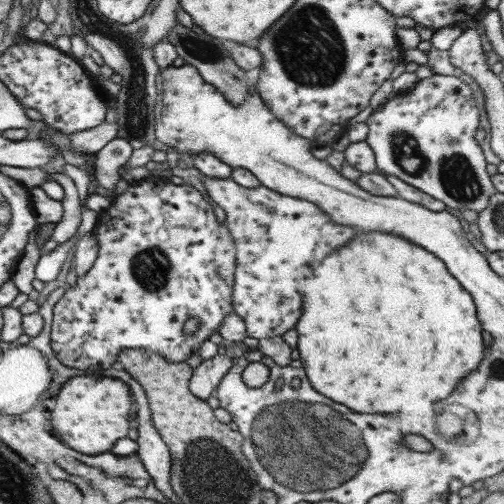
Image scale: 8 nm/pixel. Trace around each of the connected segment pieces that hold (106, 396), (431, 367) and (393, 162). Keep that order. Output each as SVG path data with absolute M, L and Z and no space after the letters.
M95 375L74 376L64 382L64 386L60 388L60 392L54 396L56 399L56 408L52 410L52 422L56 426L56 430L62 434L62 442L66 442L70 448L82 452L82 454L102 454L102 452L110 452L112 446L120 440L126 438L130 432L130 389L120 379L112 377L102 377Z
M354 227L354 231L356 231L356 236L348 244L344 244L342 248L336 248L336 252L320 268L316 268L316 276L318 276L316 284L322 284L320 288L324 288L326 294L318 296L316 298L318 302L316 300L312 302L312 298L306 298L302 317L296 324L295 329L299 335L297 346L300 351L299 359L302 363L301 367L305 370L306 378L316 392L334 400L333 402L337 404L348 406L351 412L358 412L360 415L400 416L402 422L410 422L414 416L424 416L424 414L430 414L430 412L438 412L438 410L434 410L434 404L441 402L440 400L444 400L444 398L450 398L452 392L456 390L456 386L462 382L462 378L468 376L472 370L476 370L478 364L484 360L487 348L482 334L485 330L482 329L476 304L470 292L465 290L447 270L446 263L432 252L408 242L406 238L394 236L394 234L366 232L359 227Z
M433 75L410 90L392 94L367 118L366 143L374 151L377 172L398 176L460 212L482 212L497 193L476 141L480 108L470 85L456 76Z

